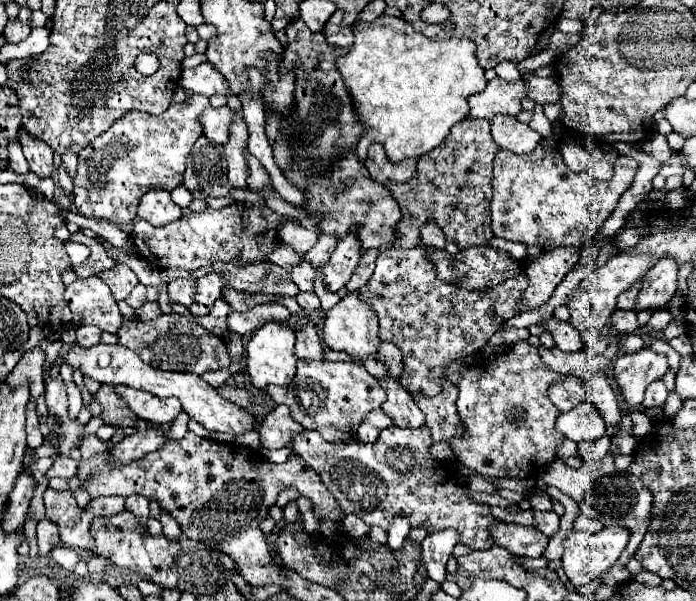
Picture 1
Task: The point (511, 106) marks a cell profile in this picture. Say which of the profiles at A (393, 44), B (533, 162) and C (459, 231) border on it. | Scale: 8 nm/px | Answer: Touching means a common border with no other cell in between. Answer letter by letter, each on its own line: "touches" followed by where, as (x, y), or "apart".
A: touches (471, 95)
B: apart
C: touches (480, 118)

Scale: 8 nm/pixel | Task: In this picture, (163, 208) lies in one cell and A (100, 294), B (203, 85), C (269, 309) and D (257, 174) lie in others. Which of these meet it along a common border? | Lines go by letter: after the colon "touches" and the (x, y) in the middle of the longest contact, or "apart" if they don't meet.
A: apart
B: apart
C: apart
D: apart

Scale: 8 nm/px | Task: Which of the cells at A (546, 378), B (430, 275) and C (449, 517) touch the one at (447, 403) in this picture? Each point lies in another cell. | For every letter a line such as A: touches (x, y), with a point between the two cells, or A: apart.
A: touches (457, 414)
B: touches (442, 387)
C: touches (430, 431)

